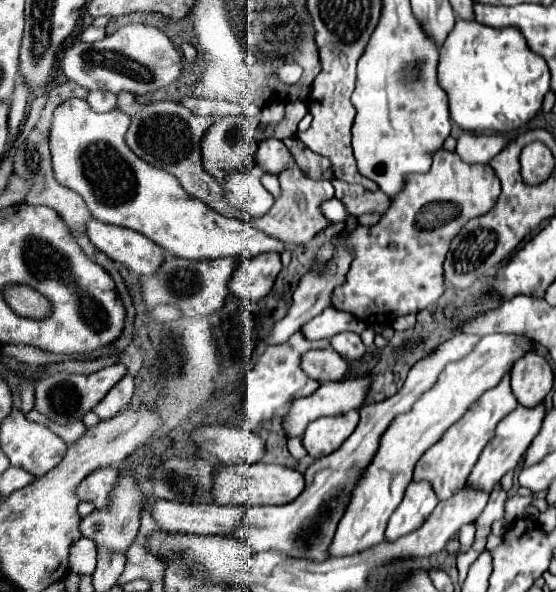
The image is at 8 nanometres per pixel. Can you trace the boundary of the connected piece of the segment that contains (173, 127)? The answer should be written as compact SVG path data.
M118 94L118 108L132 118L126 134L126 144L138 154L198 154L200 140L212 118L198 118L180 102L154 102L150 106L138 104L132 94Z

